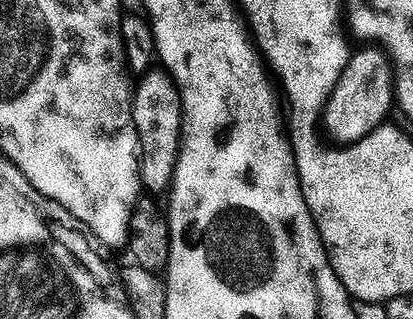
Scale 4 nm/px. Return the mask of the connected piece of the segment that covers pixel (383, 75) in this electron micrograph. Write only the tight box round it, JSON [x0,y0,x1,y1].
[323,45,395,145]

